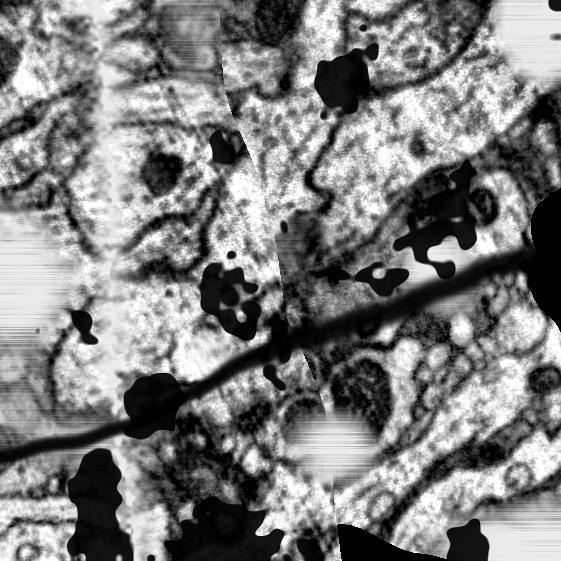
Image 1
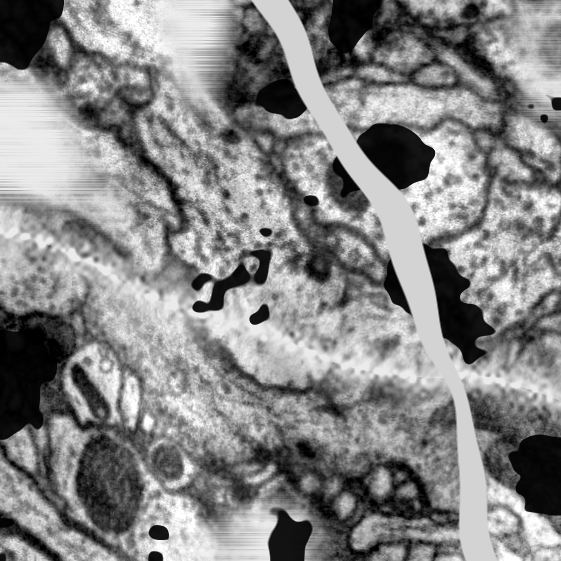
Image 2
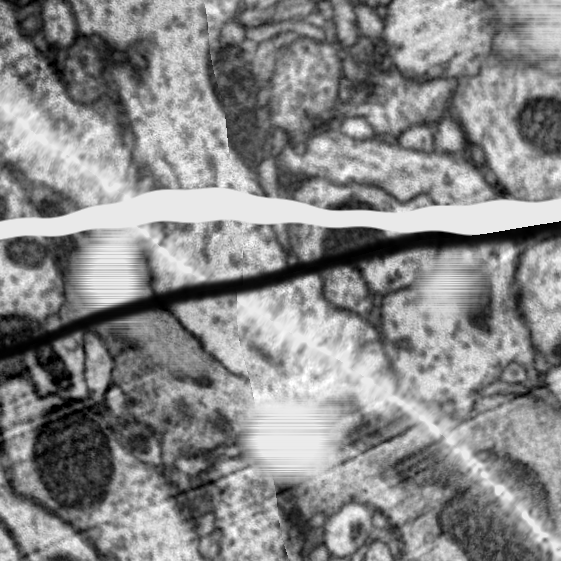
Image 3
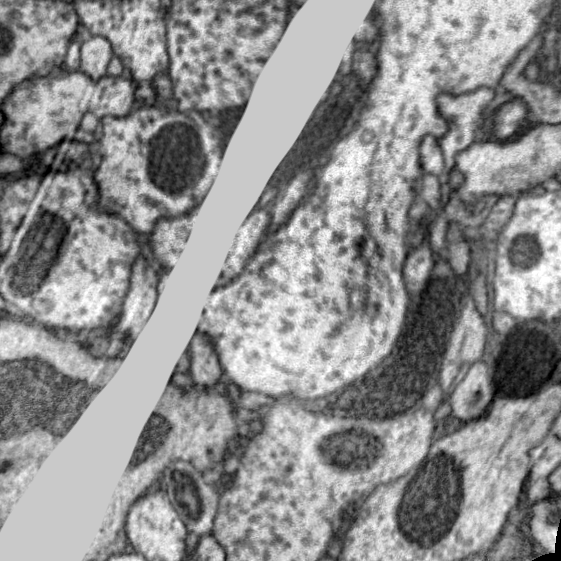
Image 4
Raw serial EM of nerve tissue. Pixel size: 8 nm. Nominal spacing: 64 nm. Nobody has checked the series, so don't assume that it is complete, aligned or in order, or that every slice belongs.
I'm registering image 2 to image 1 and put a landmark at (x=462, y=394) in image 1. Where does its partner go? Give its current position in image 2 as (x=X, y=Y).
(x=15, y=465)

